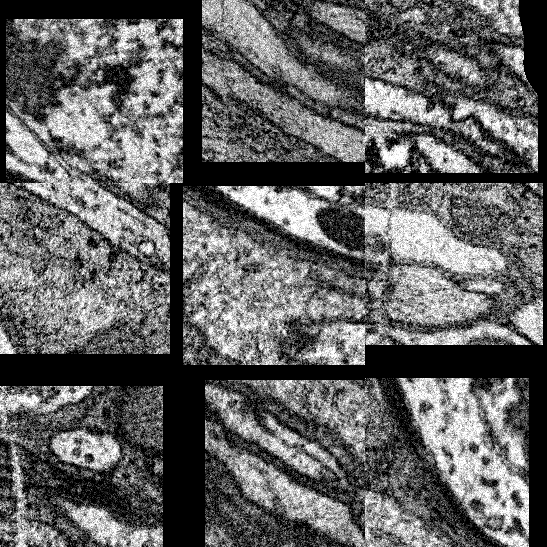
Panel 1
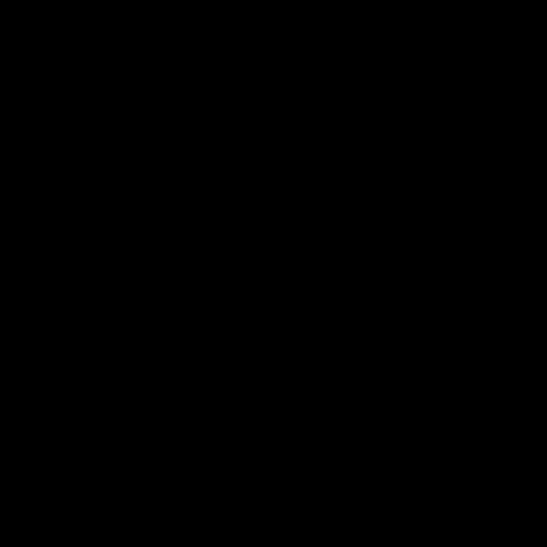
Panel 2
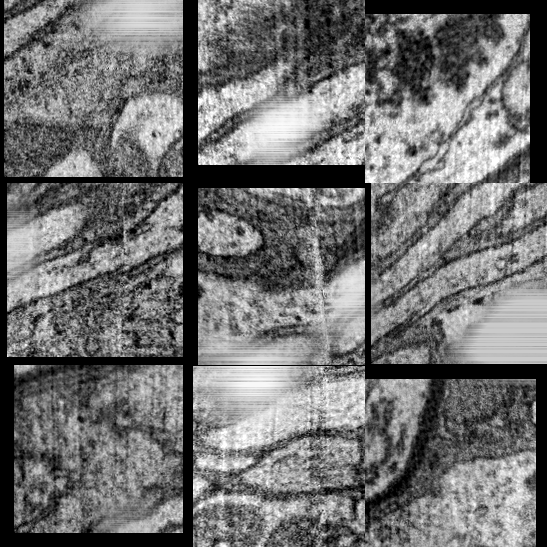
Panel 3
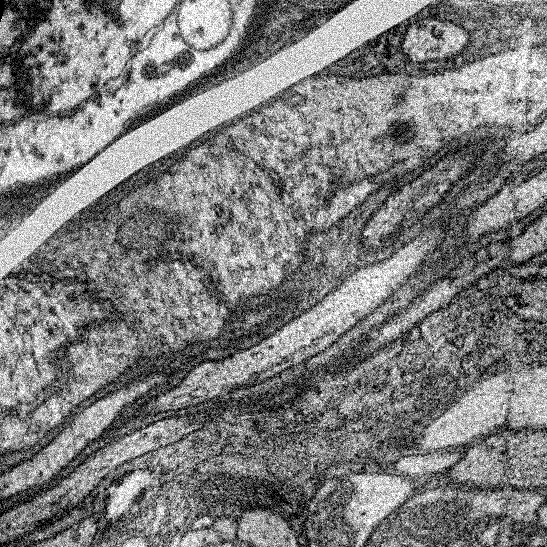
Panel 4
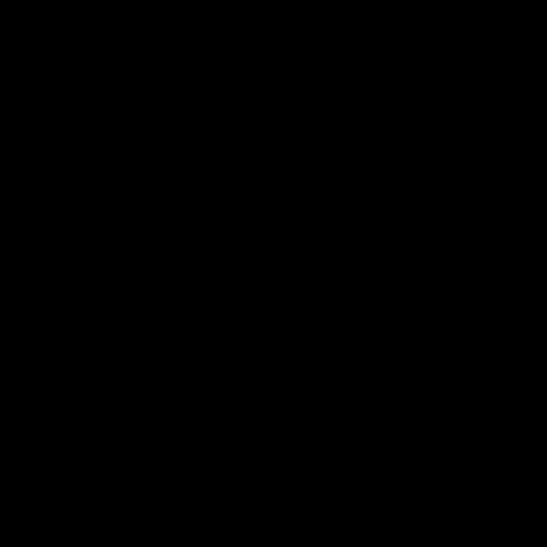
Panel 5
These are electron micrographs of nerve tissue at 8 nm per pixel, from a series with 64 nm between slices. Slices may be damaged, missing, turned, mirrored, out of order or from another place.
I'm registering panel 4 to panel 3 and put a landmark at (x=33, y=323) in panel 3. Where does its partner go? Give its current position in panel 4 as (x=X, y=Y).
(x=429, y=344)

